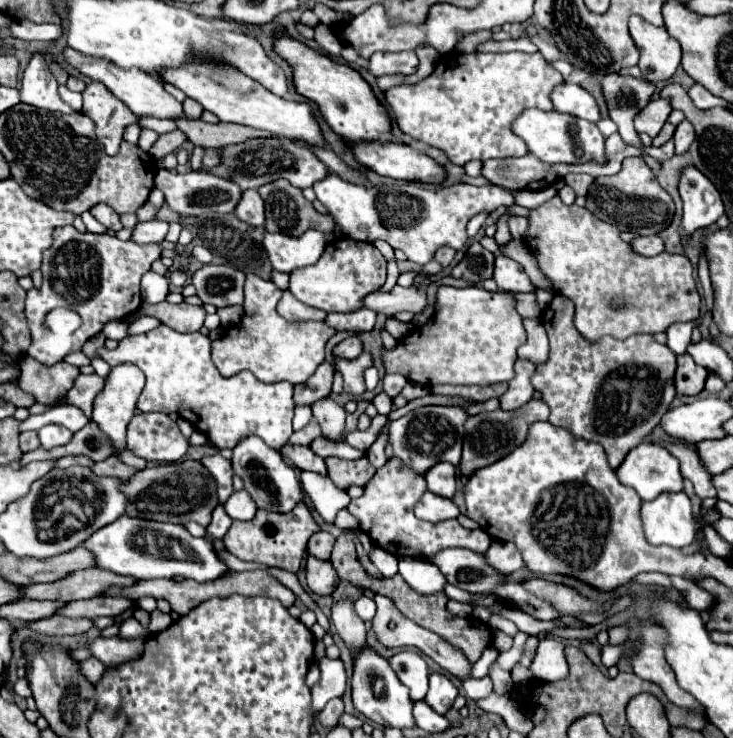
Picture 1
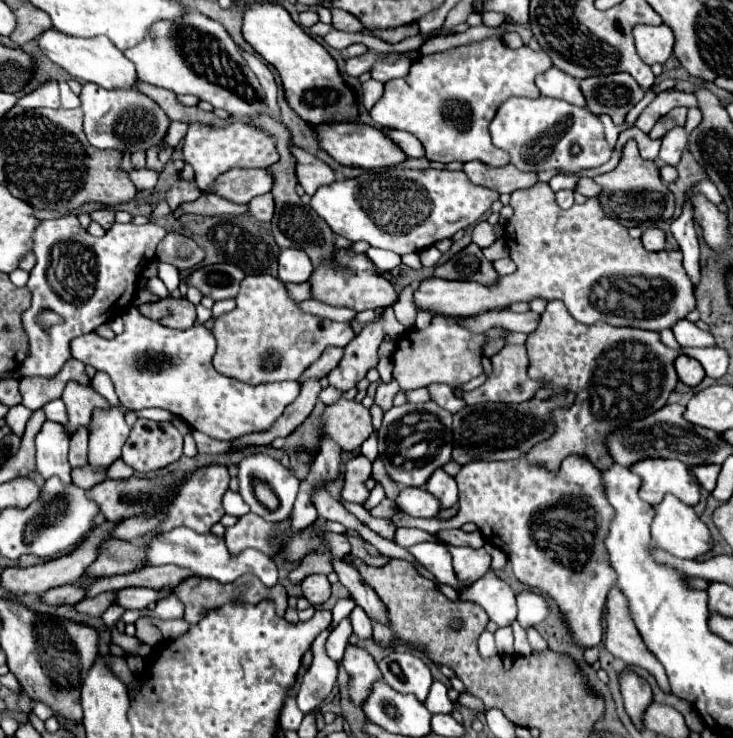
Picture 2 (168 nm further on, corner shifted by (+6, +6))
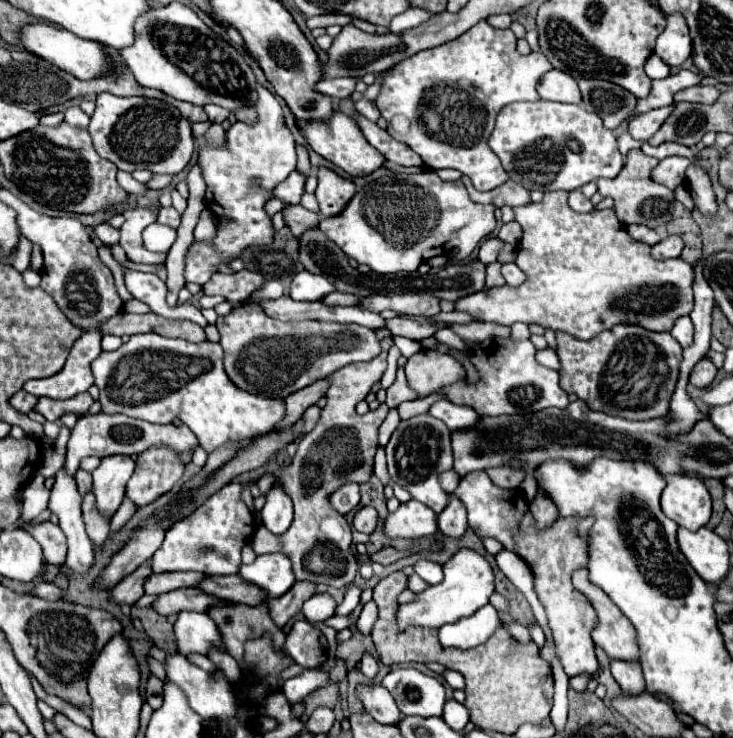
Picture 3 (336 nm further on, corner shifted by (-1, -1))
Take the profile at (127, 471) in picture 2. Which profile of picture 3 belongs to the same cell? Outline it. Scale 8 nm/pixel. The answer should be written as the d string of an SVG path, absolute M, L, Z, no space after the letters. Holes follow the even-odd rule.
M124 498L124 502L122 502L122 506L120 506L120 510L116 512L116 516L114 516L114 520L110 522L110 532L112 534L116 534L118 530L122 530L122 526L132 518L132 514L136 512L136 508L134 508L134 504L128 500L128 498Z

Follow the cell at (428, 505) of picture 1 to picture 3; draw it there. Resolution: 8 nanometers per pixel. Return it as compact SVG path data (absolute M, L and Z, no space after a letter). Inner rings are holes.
M410 500L406 504L400 504L396 512L388 514L388 518L384 520L384 536L388 540L432 536L438 532L436 522L438 518L434 510L418 500Z

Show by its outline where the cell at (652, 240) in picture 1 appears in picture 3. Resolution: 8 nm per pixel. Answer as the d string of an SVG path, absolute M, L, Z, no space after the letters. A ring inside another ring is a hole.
M668 236L666 240L658 242L652 246L652 256L656 260L664 260L664 258L678 258L680 252L684 248L684 242L680 236Z

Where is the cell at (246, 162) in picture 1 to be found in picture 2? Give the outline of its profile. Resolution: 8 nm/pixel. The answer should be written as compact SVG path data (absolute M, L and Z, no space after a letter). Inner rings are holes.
M295 145L291 147L291 153L297 159L297 167L295 167L297 181L305 189L307 195L313 195L317 191L317 187L335 181L333 169L327 163L323 163L321 159L317 159L315 155L311 155Z

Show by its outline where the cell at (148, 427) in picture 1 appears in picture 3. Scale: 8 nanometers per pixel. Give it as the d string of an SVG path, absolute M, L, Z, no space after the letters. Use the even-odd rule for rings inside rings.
M154 448L136 458L136 470L126 484L126 496L136 506L148 506L180 480L184 466L176 452L168 448Z

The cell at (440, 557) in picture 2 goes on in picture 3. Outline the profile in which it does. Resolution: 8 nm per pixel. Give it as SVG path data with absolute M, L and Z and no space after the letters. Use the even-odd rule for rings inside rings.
M418 560L418 562L414 564L414 572L416 572L426 584L430 584L430 586L442 582L442 578L444 578L442 566L436 564L436 562L430 562L430 560Z

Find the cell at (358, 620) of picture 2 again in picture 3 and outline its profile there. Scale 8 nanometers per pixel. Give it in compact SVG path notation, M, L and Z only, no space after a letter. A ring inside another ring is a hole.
M364 654L364 658L362 658L362 666L360 666L360 670L362 670L362 674L368 678L368 680L374 680L374 676L378 674L378 662L372 658L372 656L368 656L368 654Z

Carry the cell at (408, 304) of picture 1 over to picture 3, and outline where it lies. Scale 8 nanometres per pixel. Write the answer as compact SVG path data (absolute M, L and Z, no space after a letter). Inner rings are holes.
M546 192L540 202L530 202L512 210L516 222L522 226L524 236L518 244L516 264L524 268L528 280L518 286L502 286L488 292L476 292L456 302L456 310L472 314L476 320L512 326L516 322L540 324L554 332L566 332L578 340L590 340L602 330L616 324L638 324L646 330L666 332L674 326L674 320L688 316L694 308L694 270L680 258L654 260L650 246L636 242L618 222L614 210L596 210L578 214L568 206L568 192Z

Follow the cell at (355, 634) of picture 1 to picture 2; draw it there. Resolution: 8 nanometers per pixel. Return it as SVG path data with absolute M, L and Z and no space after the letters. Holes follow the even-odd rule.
M347 643L345 655L343 655L343 667L349 673L349 693L351 699L361 705L367 695L369 695L369 687L375 679L381 679L381 671L375 663L375 659L367 653L367 649L357 647Z

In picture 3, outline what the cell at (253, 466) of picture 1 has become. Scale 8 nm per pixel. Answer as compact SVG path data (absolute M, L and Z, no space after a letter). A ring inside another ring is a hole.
M274 486L266 494L266 506L262 510L262 524L272 532L272 534L284 534L290 524L292 524L292 502L284 494L282 488Z

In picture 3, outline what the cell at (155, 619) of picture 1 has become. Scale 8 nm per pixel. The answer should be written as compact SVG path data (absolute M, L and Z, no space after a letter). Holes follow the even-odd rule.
M188 610L180 612L174 624L174 632L178 640L178 650L182 656L188 656L188 654L208 656L212 648L226 652L222 636L218 634L218 626L214 624L212 618L208 618L208 614L188 612Z

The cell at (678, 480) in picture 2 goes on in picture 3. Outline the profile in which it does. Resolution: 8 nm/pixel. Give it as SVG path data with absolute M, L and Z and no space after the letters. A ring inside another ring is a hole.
M666 476L666 488L662 492L662 510L668 518L688 530L706 526L712 514L712 500L706 486L692 476Z

